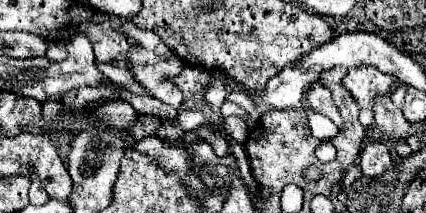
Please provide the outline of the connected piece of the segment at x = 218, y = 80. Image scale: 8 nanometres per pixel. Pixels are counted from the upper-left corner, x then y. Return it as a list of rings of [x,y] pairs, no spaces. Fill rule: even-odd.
[[[214,70],[213,74],[215,77],[214,82],[206,92],[205,99],[212,107],[212,110],[220,114],[220,107],[227,96],[227,91],[223,85],[223,81],[227,75],[219,70]]]

